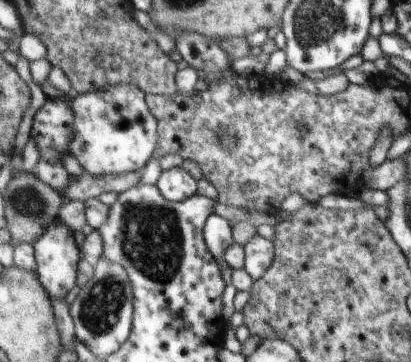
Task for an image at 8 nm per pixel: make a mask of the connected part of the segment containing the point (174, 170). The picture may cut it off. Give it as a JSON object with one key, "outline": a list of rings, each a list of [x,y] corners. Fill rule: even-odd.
{"outline":[[[172,167],[162,170],[155,187],[161,195],[169,201],[180,202],[197,194],[197,181],[194,180],[182,167]]]}

